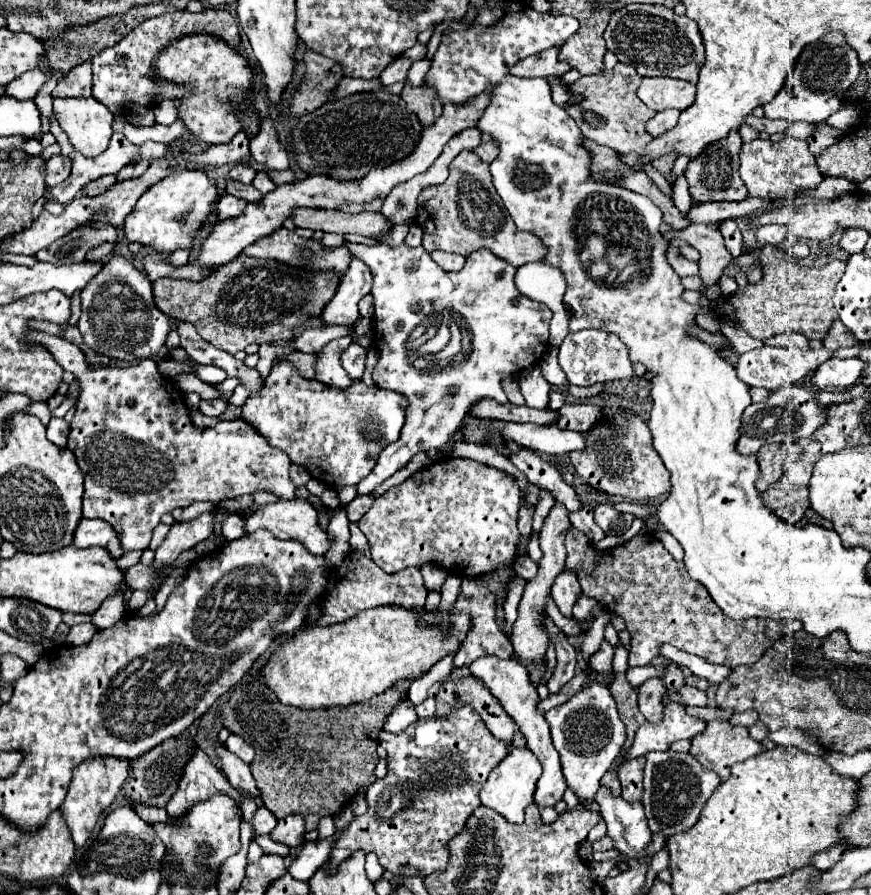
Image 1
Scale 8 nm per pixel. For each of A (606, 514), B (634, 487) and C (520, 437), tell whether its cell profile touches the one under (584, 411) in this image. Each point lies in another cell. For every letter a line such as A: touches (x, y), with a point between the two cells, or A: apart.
A: apart
B: touches (596, 421)
C: touches (568, 428)

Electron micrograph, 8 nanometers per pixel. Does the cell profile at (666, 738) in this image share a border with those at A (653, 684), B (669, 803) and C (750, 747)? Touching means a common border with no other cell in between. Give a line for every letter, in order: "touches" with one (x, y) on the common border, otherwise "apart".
A: touches (662, 713)
B: touches (657, 751)
C: touches (700, 732)

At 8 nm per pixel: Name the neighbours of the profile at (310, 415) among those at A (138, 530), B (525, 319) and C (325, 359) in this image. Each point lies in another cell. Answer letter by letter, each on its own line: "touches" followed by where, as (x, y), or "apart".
A: touches (266, 439)
B: touches (401, 428)
C: touches (333, 385)

